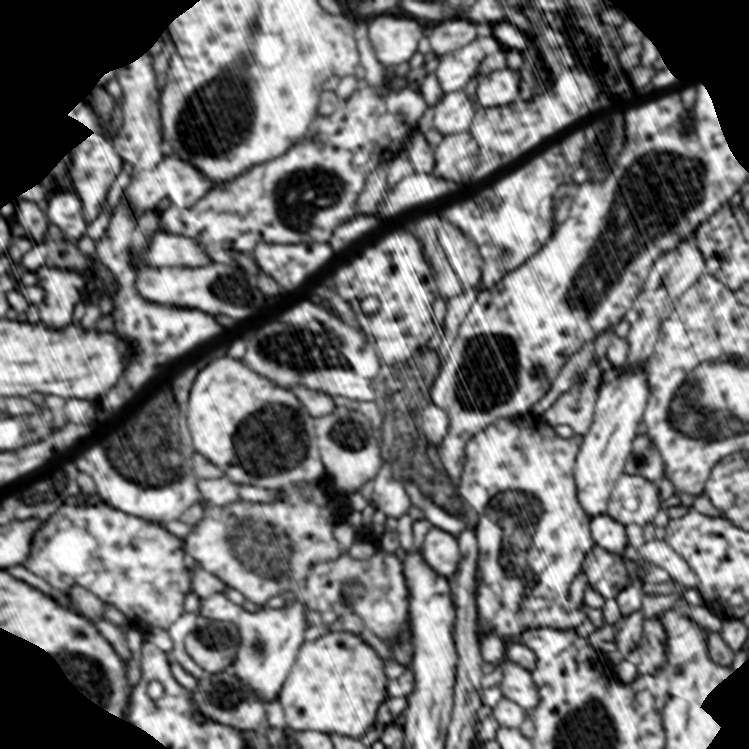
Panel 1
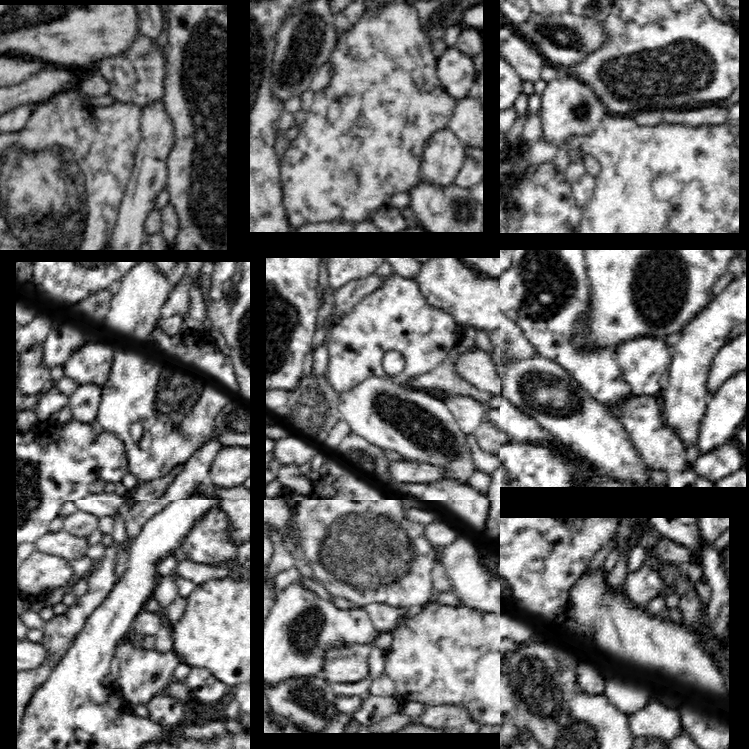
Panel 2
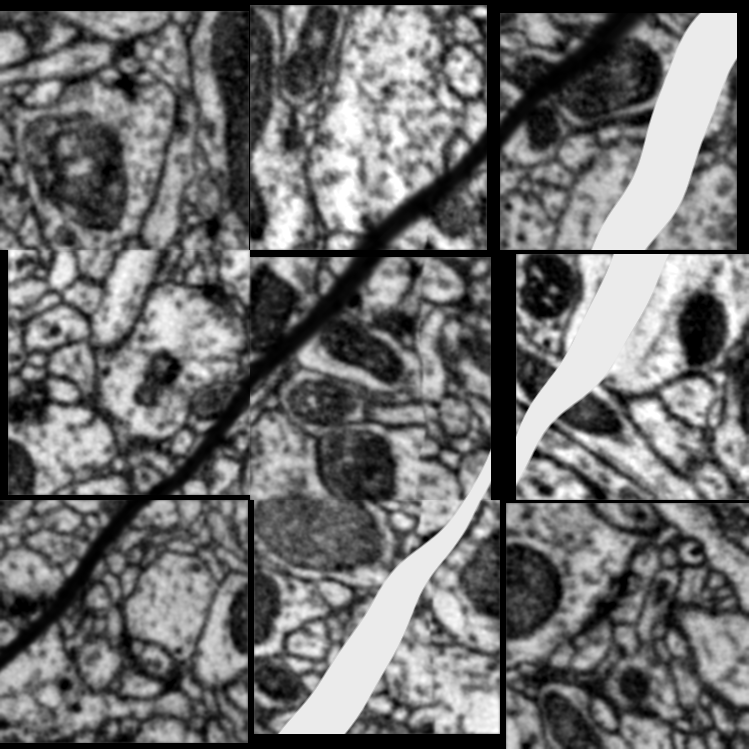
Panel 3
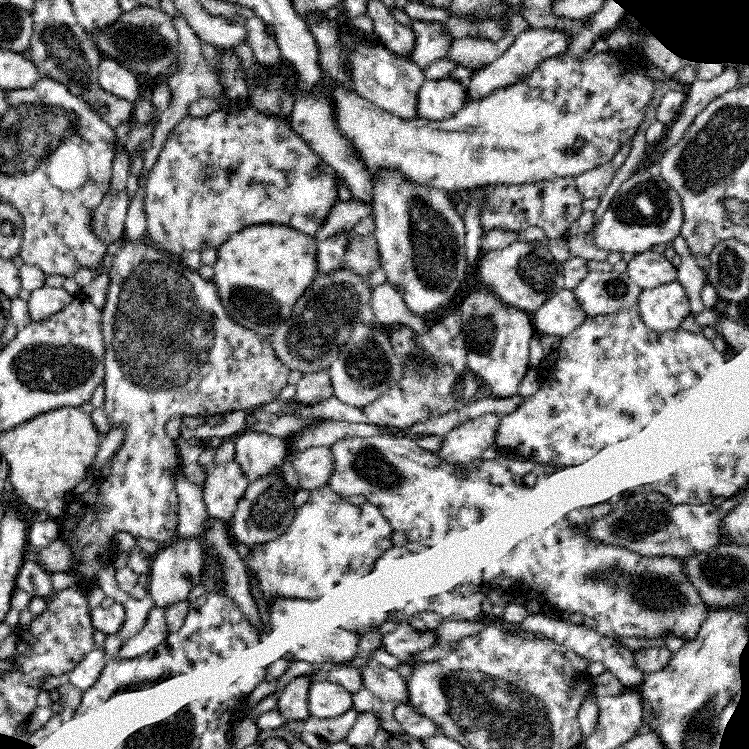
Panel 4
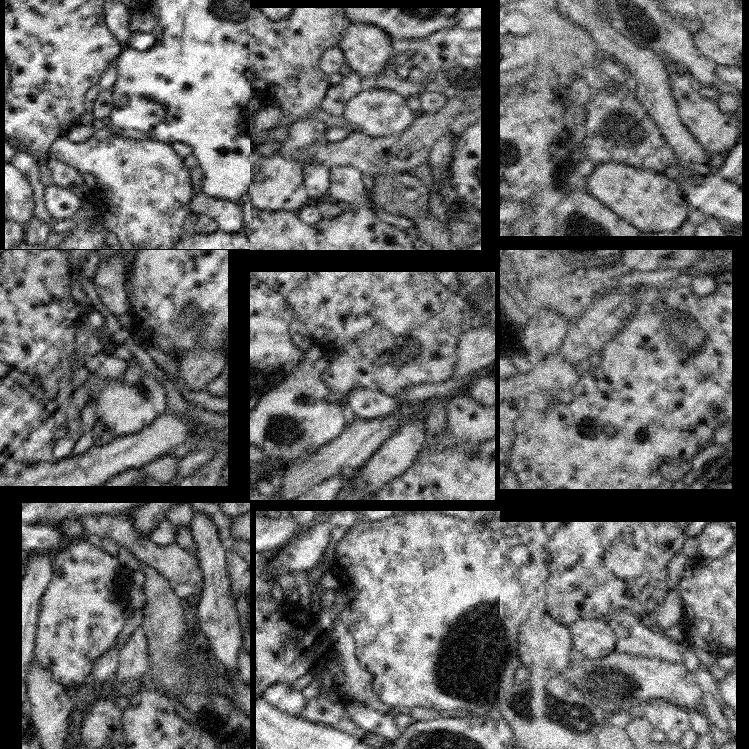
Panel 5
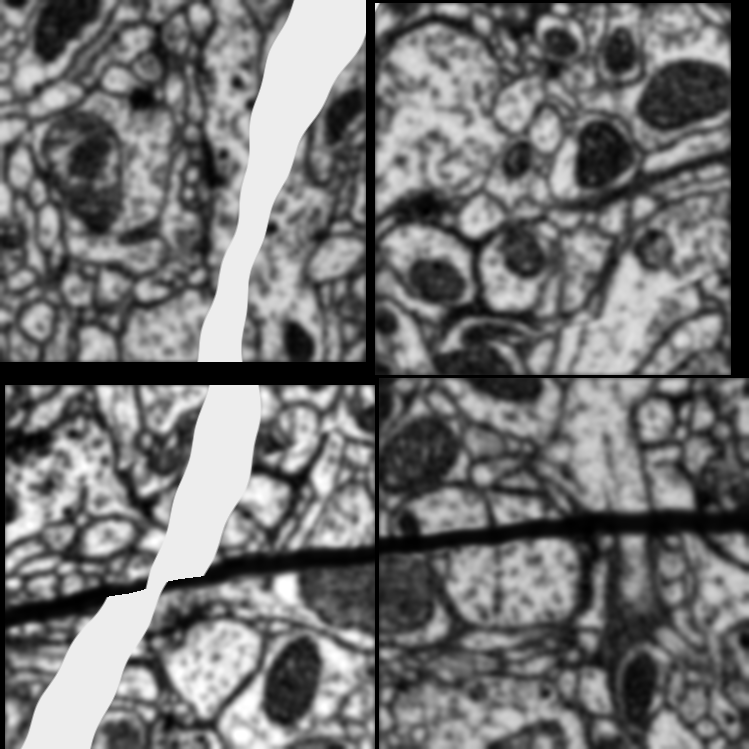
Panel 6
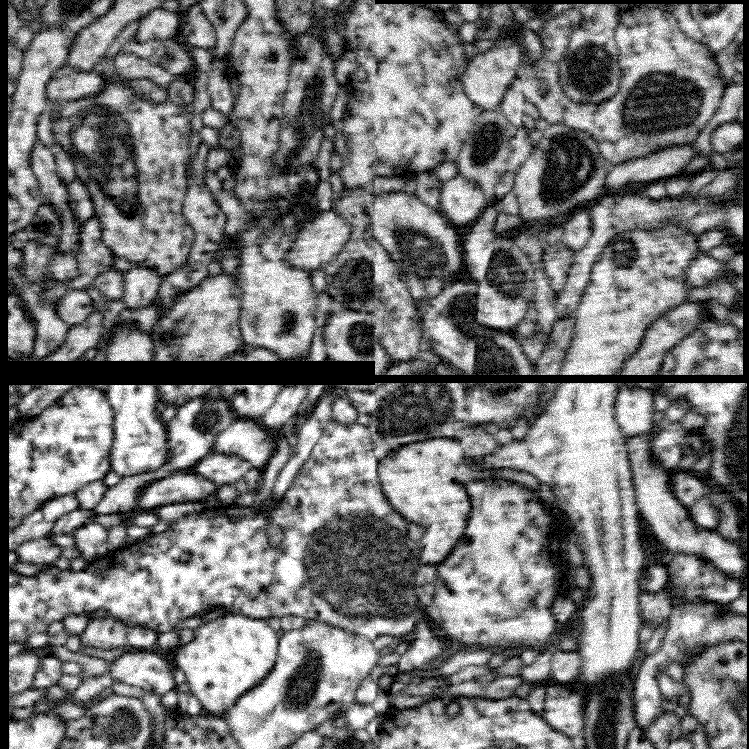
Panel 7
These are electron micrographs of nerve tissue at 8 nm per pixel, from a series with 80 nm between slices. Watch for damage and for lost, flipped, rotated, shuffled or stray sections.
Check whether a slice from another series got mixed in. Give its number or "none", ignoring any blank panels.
5

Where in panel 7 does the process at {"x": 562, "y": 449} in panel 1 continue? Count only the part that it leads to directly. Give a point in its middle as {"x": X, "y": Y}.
{"x": 201, "y": 327}

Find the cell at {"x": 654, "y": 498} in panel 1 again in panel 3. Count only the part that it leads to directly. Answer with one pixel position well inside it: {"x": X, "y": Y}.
{"x": 84, "y": 294}

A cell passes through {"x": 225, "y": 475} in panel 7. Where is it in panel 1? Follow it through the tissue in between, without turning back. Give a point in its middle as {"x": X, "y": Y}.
{"x": 442, "y": 553}

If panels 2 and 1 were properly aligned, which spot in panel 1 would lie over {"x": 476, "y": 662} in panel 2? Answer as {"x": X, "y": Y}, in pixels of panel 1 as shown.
{"x": 102, "y": 554}

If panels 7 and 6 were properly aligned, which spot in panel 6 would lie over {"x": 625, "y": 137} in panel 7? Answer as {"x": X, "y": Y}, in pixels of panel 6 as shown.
{"x": 652, "y": 126}

